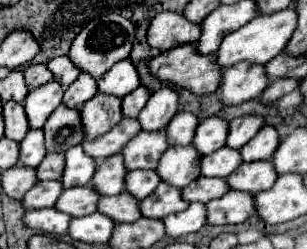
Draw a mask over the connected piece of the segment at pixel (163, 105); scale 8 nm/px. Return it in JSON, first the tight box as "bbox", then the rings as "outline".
{"bbox":[138,87,180,131],"outline":[[[162,87],[160,91],[150,95],[138,119],[142,123],[142,129],[156,131],[156,129],[164,129],[166,123],[170,123],[170,119],[178,113],[178,109],[180,109],[178,93],[172,87]]]}

